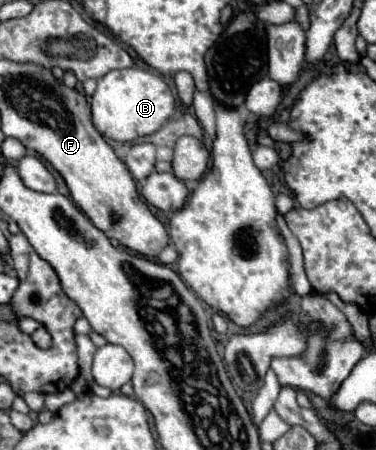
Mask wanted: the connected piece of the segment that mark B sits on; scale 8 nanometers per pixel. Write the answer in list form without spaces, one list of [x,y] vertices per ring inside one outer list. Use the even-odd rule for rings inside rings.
[[[128,67],[110,71],[102,79],[98,79],[90,107],[92,121],[104,137],[114,141],[132,141],[158,131],[172,117],[174,97],[160,75],[150,73],[142,67]]]

